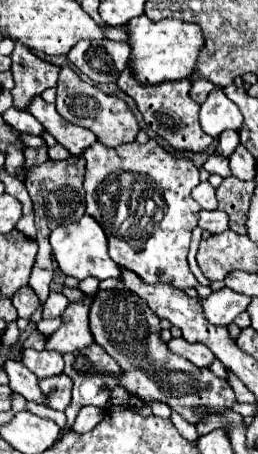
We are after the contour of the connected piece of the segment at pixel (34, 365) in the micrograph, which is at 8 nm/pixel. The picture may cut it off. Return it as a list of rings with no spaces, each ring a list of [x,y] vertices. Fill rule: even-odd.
[[[24,349],[22,351],[22,363],[38,377],[54,377],[64,371],[64,359],[56,351],[34,351],[34,349]]]

